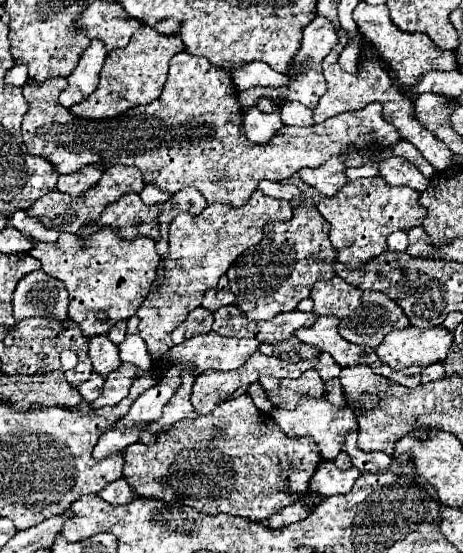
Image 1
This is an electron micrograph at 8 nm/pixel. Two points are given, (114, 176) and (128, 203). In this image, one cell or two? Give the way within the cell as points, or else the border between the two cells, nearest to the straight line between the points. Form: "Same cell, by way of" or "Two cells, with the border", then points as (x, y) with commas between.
Two cells, with the border (77, 235), (85, 226), (89, 225), (89, 222), (94, 222), (99, 218), (101, 212), (109, 204), (121, 198), (123, 194), (139, 193)

